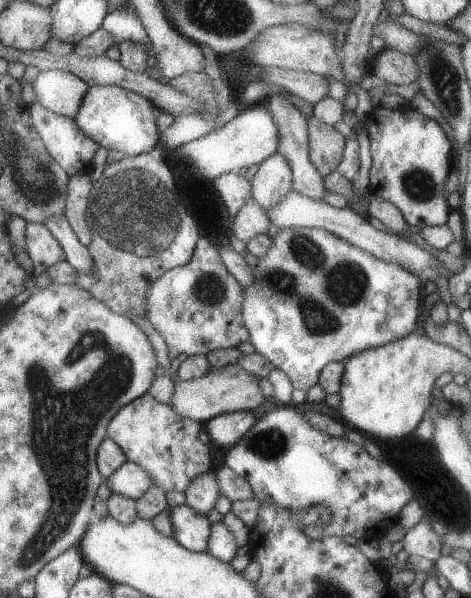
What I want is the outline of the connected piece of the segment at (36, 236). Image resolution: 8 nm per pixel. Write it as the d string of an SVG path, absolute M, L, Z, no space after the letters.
M26 222L26 249L32 259L33 276L44 273L54 263L67 261L66 253L46 225Z

